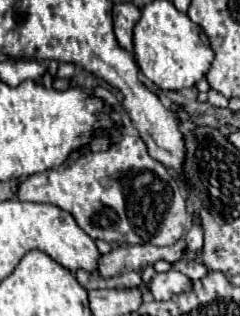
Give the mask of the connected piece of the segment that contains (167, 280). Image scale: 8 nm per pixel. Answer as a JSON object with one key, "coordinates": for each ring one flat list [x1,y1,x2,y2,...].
{"coordinates":[[168,270,164,274,156,274,152,278,152,282,148,284,148,292,156,300,170,300,172,296,176,296,180,292,188,292,188,288,192,288,192,278,188,278,186,274,182,274,178,270]]}

